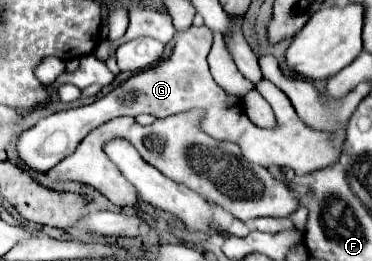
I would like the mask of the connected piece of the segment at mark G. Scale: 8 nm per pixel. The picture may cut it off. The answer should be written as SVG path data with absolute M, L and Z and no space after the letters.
M188 27L186 31L178 31L174 37L176 45L172 49L172 55L154 67L140 71L132 75L128 81L118 85L114 91L110 91L106 97L78 107L54 113L46 119L40 119L32 129L24 131L18 137L18 157L26 167L48 171L56 163L60 163L64 157L72 155L78 147L78 143L96 127L108 123L110 119L130 115L136 117L140 113L148 113L154 117L170 117L182 111L190 109L204 109L206 117L202 123L202 129L212 135L218 141L230 141L236 143L242 149L242 155L260 167L292 167L296 175L308 175L318 169L332 167L336 163L330 163L330 151L328 151L328 137L330 133L320 133L310 129L300 117L298 117L290 99L284 91L280 91L274 83L262 79L256 85L256 91L272 105L277 120L276 129L260 129L256 127L244 113L244 103L224 93L220 85L210 75L206 57L212 47L212 31L202 27Z

